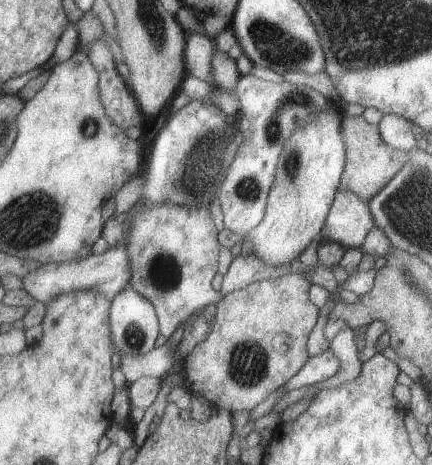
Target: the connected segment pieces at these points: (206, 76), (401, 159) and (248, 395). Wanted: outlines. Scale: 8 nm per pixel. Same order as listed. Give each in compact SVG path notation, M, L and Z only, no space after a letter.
M187 33L185 46L186 70L194 78L217 87L212 70L212 56L216 52L214 40L202 33Z
M362 115L361 116L345 116L342 119L342 136L346 148L345 169L342 173L342 178L339 188L342 191L355 192L364 202L370 202L377 192L380 192L392 180L393 176L400 170L402 164L406 164L405 153L398 151L392 146L388 146L379 132L377 125L370 124Z
M287 274L256 281L246 288L223 295L217 302L216 320L210 334L185 358L183 370L188 391L206 398L214 410L250 412L298 374L310 358L307 342L320 318L319 308L310 300L310 287L304 276Z

